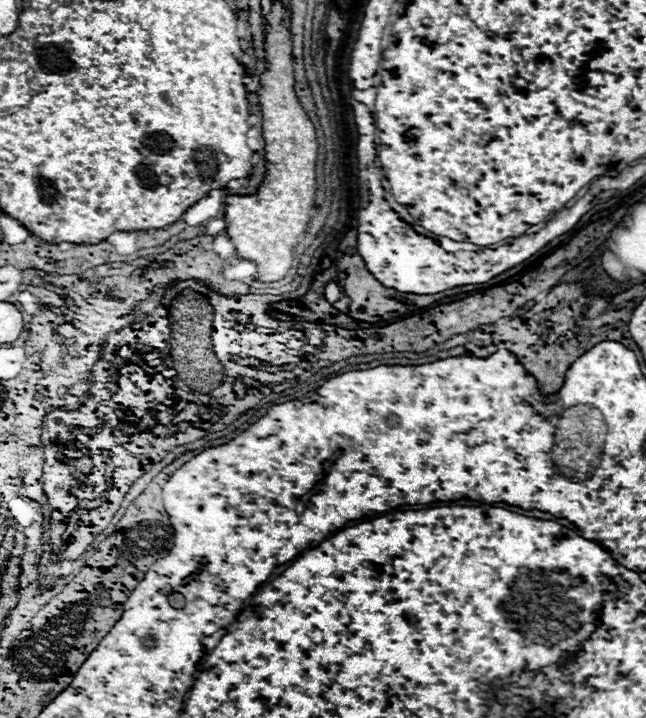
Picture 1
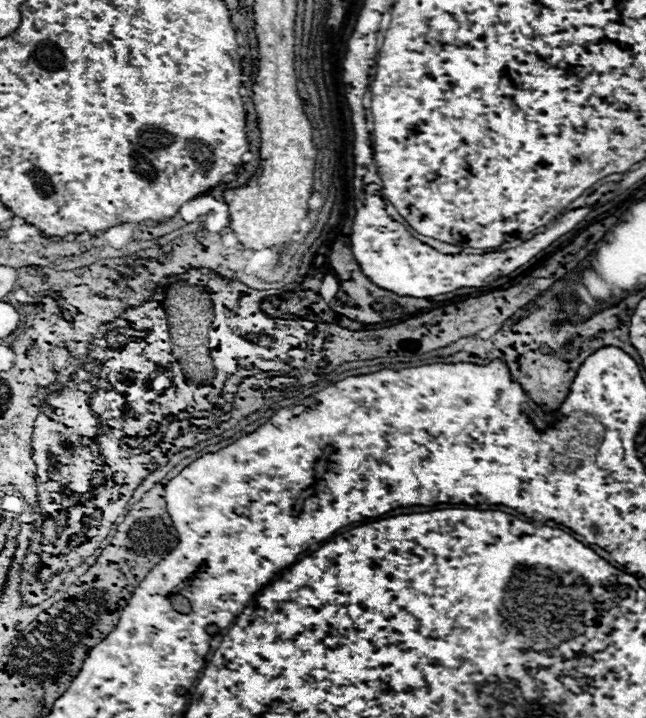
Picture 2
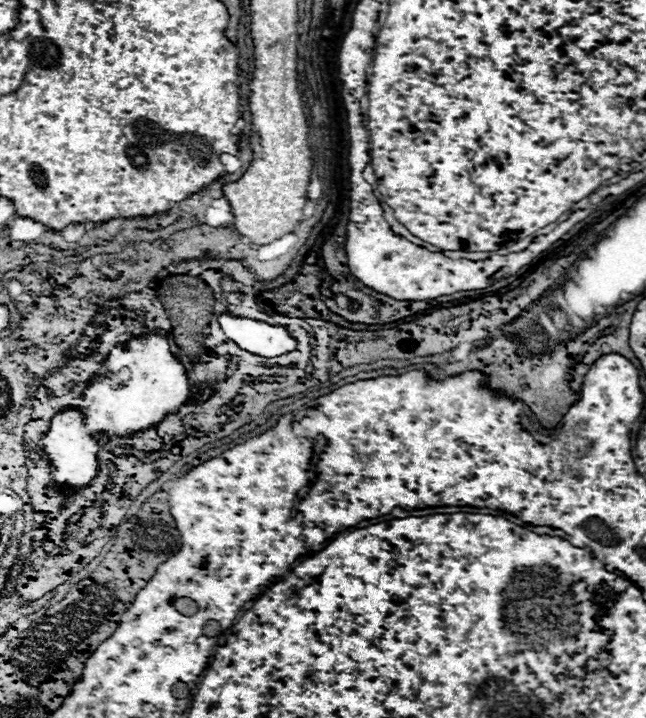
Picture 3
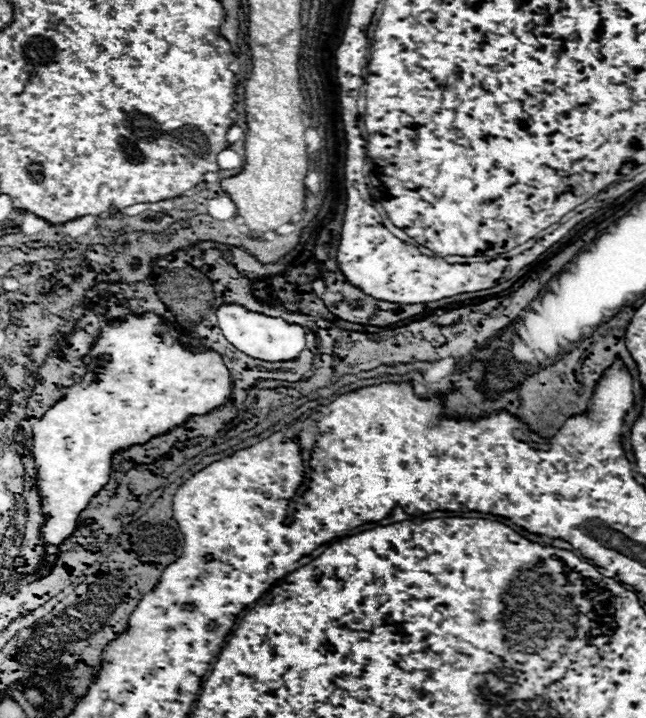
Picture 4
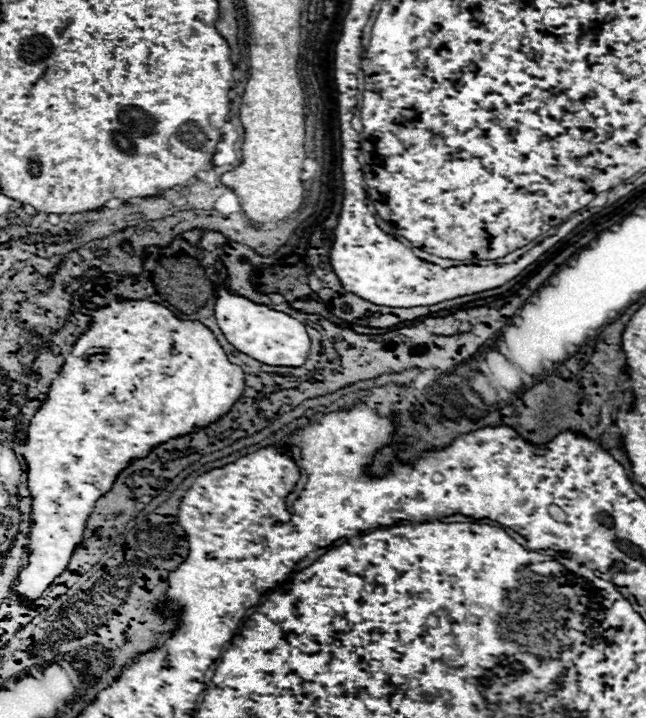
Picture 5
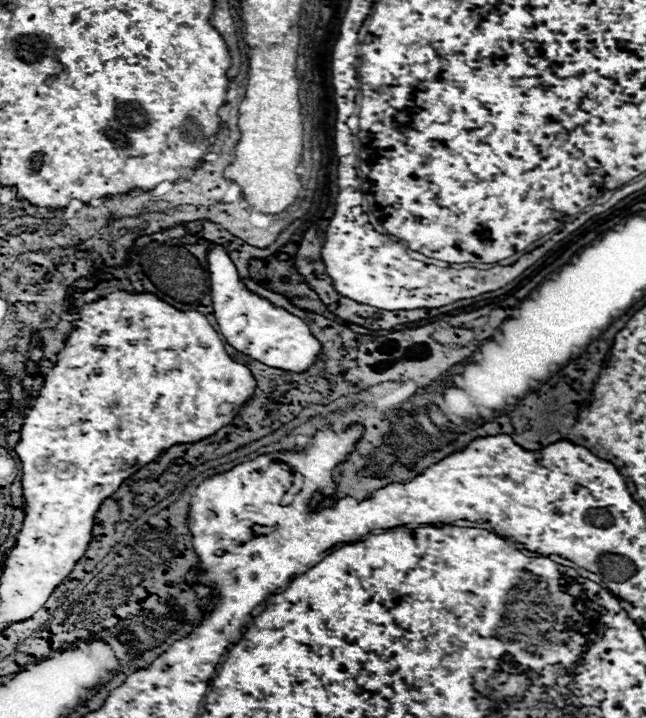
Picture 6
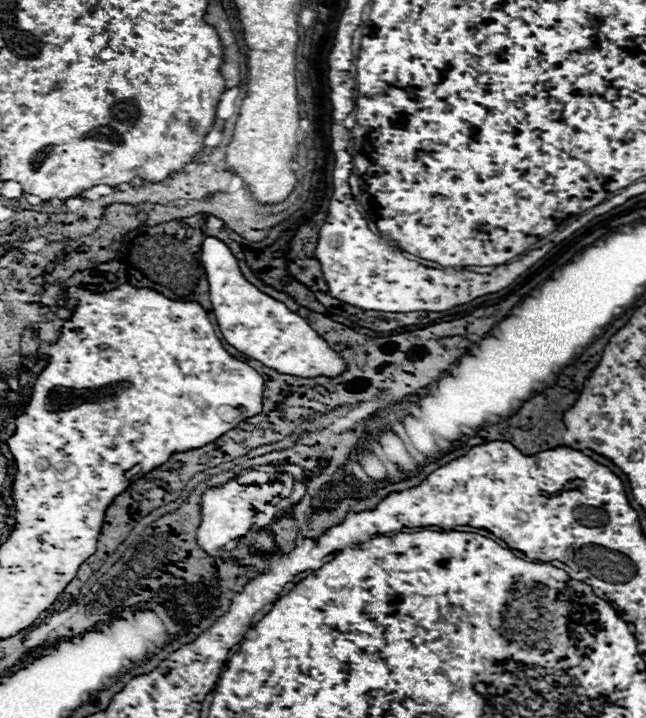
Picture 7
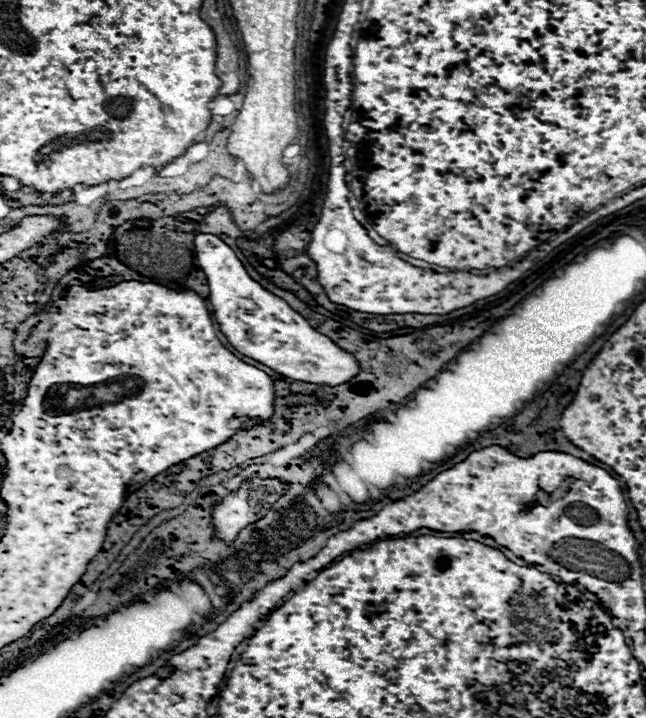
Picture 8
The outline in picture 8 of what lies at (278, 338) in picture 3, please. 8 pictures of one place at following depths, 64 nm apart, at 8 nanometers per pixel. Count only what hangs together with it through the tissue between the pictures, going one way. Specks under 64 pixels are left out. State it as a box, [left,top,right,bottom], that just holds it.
[194,234,360,388]

